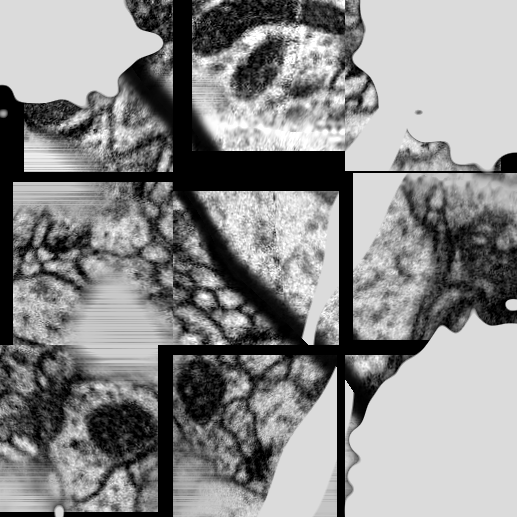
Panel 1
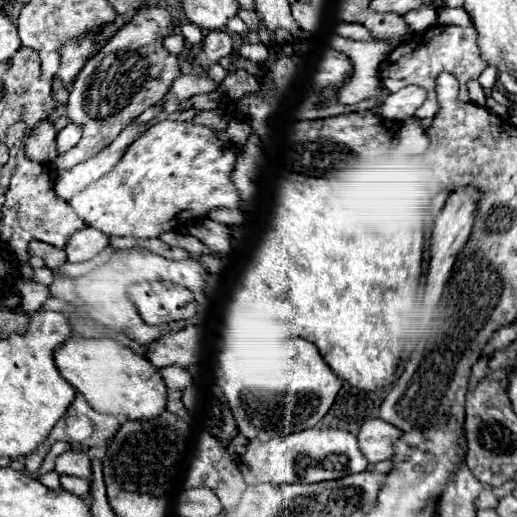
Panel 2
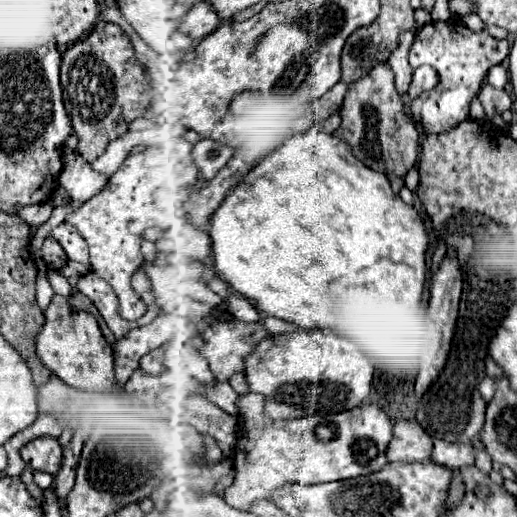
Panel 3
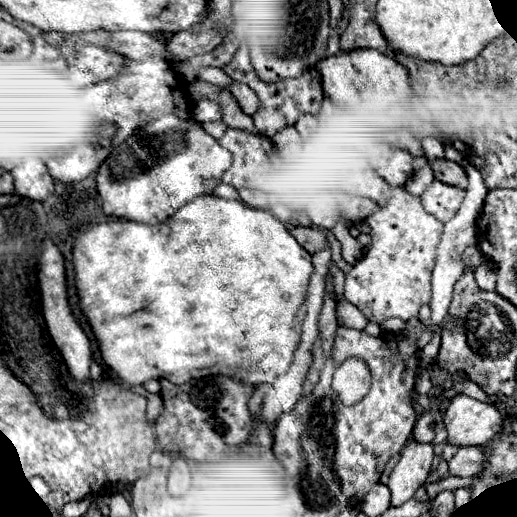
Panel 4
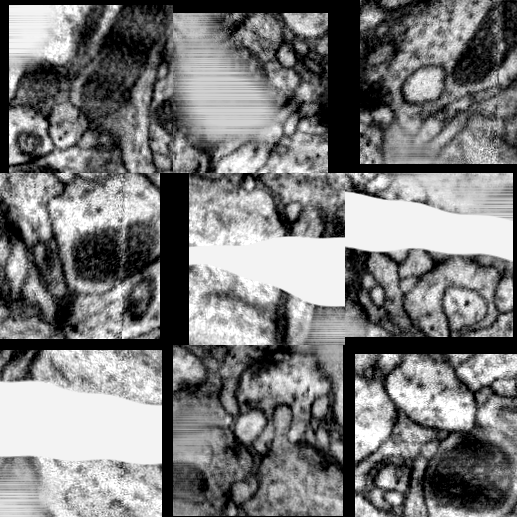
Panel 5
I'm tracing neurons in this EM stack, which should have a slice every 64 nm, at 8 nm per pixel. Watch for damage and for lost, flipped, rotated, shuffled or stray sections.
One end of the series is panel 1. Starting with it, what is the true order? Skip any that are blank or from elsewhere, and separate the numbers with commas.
1, 3, 4, 5, 2

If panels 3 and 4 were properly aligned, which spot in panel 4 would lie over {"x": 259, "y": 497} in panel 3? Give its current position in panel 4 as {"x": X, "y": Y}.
{"x": 125, "y": 53}

